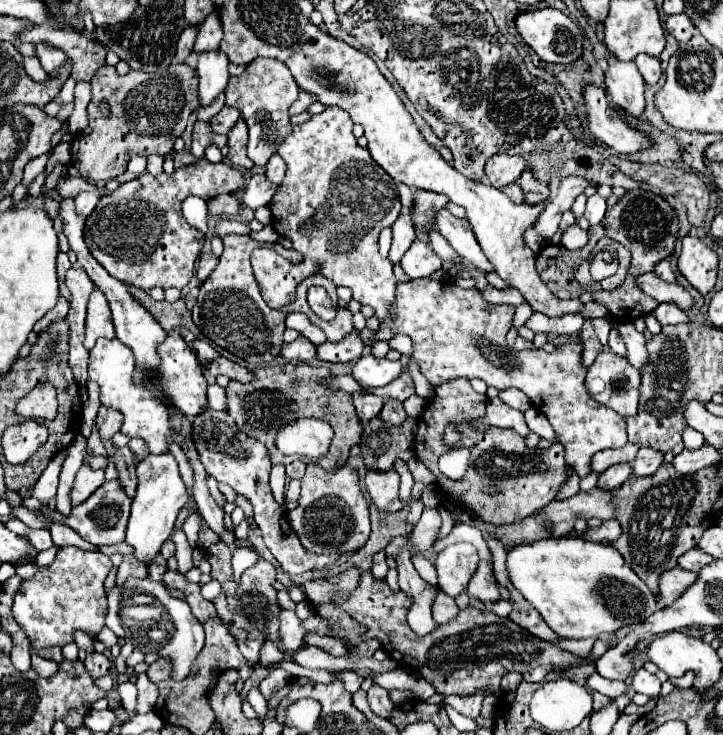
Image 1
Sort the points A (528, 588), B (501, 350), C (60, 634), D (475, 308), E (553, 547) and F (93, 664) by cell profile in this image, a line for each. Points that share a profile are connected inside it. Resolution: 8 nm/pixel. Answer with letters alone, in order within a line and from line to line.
A E
B D
C
F

